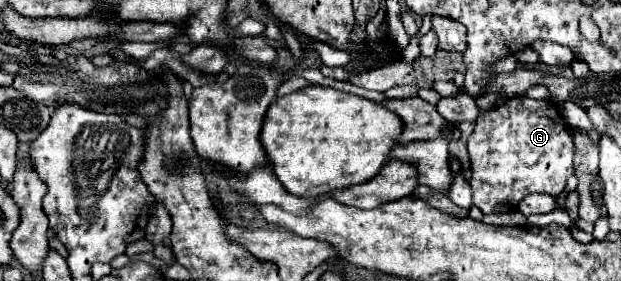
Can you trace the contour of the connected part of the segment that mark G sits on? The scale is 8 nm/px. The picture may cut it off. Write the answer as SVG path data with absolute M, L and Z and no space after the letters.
M520 95L520 97L512 97L508 99L506 103L498 105L496 109L492 111L484 111L478 121L476 121L476 127L468 139L468 153L470 153L470 163L472 163L472 197L474 197L474 205L482 211L482 213L508 213L508 211L514 211L518 207L518 203L528 197L530 193L548 193L548 195L560 195L564 191L564 185L568 181L568 177L574 175L574 137L570 135L570 127L566 125L564 117L560 115L558 111L558 105L552 103L552 101L546 101L546 99L530 99L526 95Z

